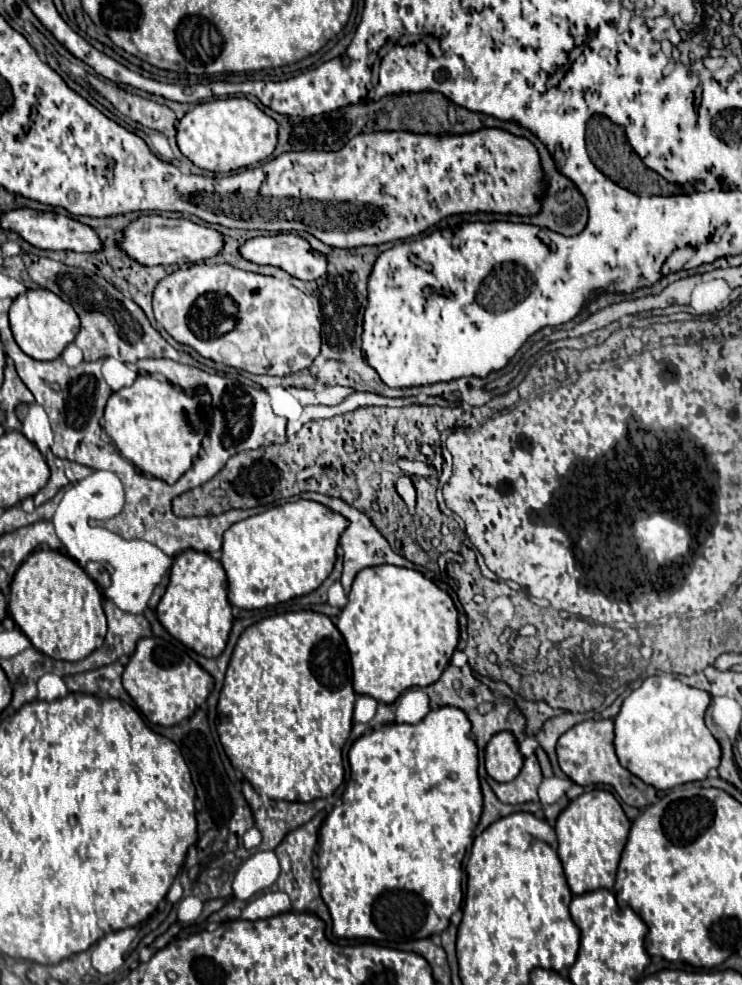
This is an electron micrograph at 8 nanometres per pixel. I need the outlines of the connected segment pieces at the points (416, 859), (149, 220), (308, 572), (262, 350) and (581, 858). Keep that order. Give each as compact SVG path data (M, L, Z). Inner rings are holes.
M440 707L438 711L430 711L416 725L382 725L368 735L362 735L354 741L348 751L350 763L350 781L342 795L342 803L332 809L320 829L320 845L318 845L318 871L320 871L320 891L332 915L332 931L336 937L346 939L374 939L374 941L392 941L406 943L414 939L426 939L434 933L442 933L450 925L450 917L460 909L462 903L462 859L466 855L466 847L472 843L474 827L478 825L482 813L482 791L478 781L478 747L468 737L470 723L464 711L456 707Z
M142 215L136 221L132 221L122 235L120 249L134 259L136 263L144 267L154 267L154 265L182 265L182 263L194 263L194 261L204 261L214 257L224 245L224 239L218 231L196 225L188 219L166 219L160 215Z
M304 499L290 501L280 507L272 507L264 513L234 523L224 533L222 559L220 559L230 583L228 601L240 609L262 609L268 605L284 603L288 599L312 593L332 573L338 539L346 527L348 521L342 515L326 509L316 501L304 501Z
M194 263L166 275L154 289L156 321L178 343L192 347L206 359L244 369L256 375L290 375L310 367L320 353L320 311L300 289L290 283L280 283L274 277L248 273L230 265Z
M594 789L570 801L570 805L558 817L556 835L558 857L562 861L566 881L574 895L582 895L596 889L612 889L620 853L626 845L628 833L630 821L610 791Z

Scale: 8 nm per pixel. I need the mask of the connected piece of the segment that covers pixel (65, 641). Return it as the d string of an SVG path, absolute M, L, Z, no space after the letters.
M34 551L16 569L8 611L30 643L52 659L80 661L104 643L106 615L102 611L102 593L88 573L60 551Z

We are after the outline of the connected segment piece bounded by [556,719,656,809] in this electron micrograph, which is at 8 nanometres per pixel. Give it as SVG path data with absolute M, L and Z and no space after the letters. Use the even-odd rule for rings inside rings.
M590 719L568 729L556 743L556 755L560 769L578 785L610 785L626 805L646 809L656 799L656 789L634 777L618 763L614 753L614 723L612 719Z

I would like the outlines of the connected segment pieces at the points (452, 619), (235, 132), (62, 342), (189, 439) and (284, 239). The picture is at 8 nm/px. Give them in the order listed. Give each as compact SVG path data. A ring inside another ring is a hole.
M392 565L368 567L356 575L336 627L350 653L354 691L386 705L410 687L436 683L460 639L458 611L450 595L420 571Z
M244 97L200 103L176 125L176 139L182 155L186 155L196 167L212 173L228 173L268 159L276 147L276 133L276 121Z
M28 289L10 305L10 327L18 347L38 361L52 361L60 357L64 347L74 341L80 331L80 321L70 303L62 301L48 289Z
M140 375L130 387L110 395L104 409L103 429L136 469L172 485L190 469L210 429L210 421L210 395L204 387L198 393L186 393L170 383Z
M278 233L278 235L266 235L266 237L254 237L254 239L248 239L246 243L240 245L240 255L252 263L258 263L258 265L274 265L274 267L280 267L284 269L288 275L296 277L296 279L304 279L304 281L310 281L310 279L318 279L326 273L328 269L328 263L326 263L326 257L320 255L318 251L314 251L308 241L304 241L302 237L298 235L292 235L292 233Z

